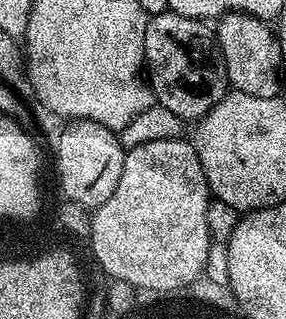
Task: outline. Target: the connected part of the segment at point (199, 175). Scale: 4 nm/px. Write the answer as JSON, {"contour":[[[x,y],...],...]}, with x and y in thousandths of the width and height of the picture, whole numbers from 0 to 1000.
{"contour":[[[664,436],[552,439],[448,464],[430,492],[423,558],[409,558],[395,608],[381,608],[315,680],[311,787],[388,878],[451,884],[476,909],[612,915],[650,890],[678,893],[713,862],[745,762],[738,690],[724,680],[738,639],[745,618],[717,536]]]}

